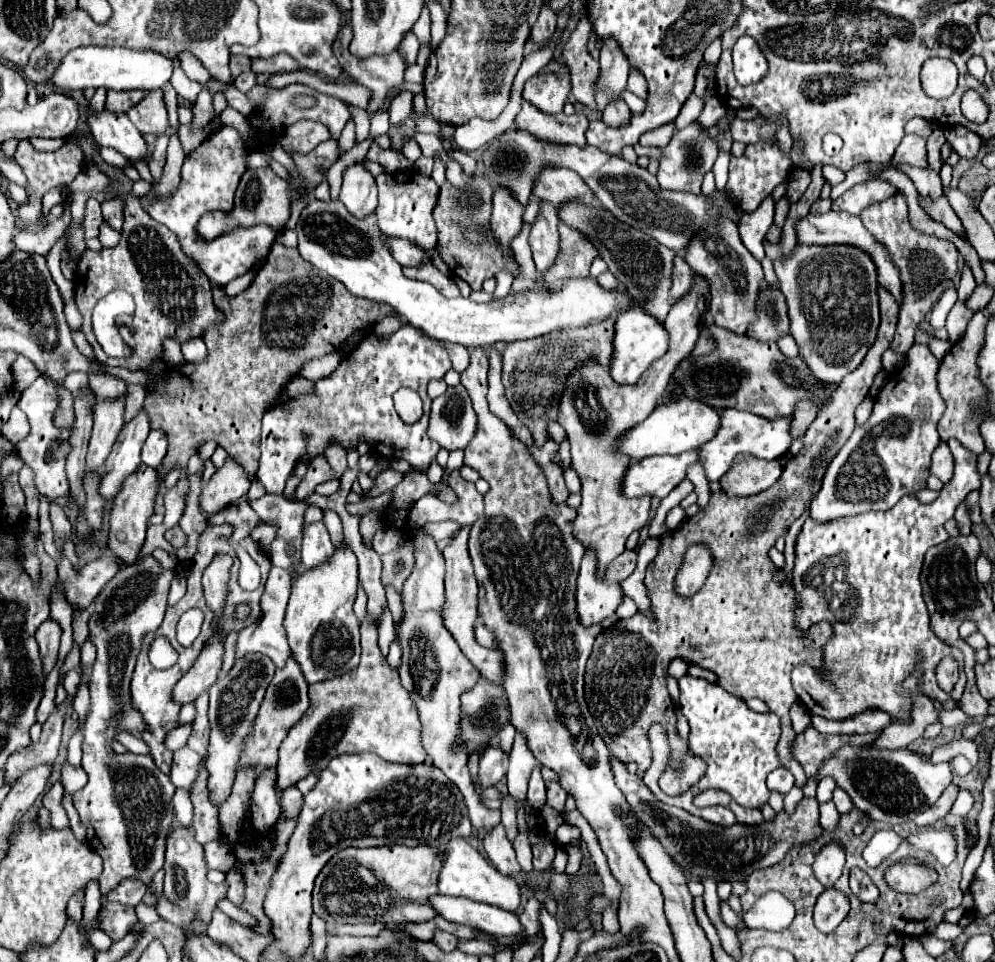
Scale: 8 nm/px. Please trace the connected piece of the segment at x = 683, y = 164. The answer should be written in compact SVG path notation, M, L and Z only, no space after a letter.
M692 123L680 131L674 133L672 141L662 149L662 159L660 159L660 171L658 171L658 183L662 189L668 191L680 191L680 193L694 193L700 195L702 189L702 177L706 171L712 169L718 153L714 151L714 143L706 143L702 139L704 127L700 123Z

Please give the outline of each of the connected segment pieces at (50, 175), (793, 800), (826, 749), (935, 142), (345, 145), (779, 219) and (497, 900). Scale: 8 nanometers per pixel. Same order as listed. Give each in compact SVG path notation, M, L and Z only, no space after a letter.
M20 141L14 157L28 177L28 189L26 189L28 191L28 203L24 203L24 219L22 221L42 225L40 223L40 219L42 219L42 195L56 185L70 185L74 181L74 177L82 171L82 167L86 163L86 157L74 141L68 141L58 151L50 151L50 153L36 151L30 141Z
M792 789L786 797L784 797L784 809L786 809L786 813L788 815L792 815L794 813L794 809L796 809L796 805L802 801L802 791L800 789Z
M808 727L802 735L796 737L796 743L792 747L794 757L802 765L808 779L814 779L818 775L818 769L824 761L832 759L834 753L844 745L864 745L870 739L876 739L880 733L868 733L868 735L822 735L814 727Z
M936 129L936 139L930 137L928 139L928 163L930 163L930 169L940 169L940 147L946 143L944 139L944 133L942 129Z
M350 121L350 123L344 127L344 131L342 131L340 139L338 139L338 153L342 155L342 153L350 151L350 149L354 147L354 143L356 143L356 139L354 139L354 123Z
M785 194L780 201L775 204L775 215L774 221L776 221L776 225L778 228L782 229L785 223L786 215L790 209L790 201L788 196Z
M462 837L450 839L448 847L444 849L444 861L442 861L440 877L438 877L438 891L444 893L444 895L468 897L468 899L474 899L474 901L498 905L498 907L508 909L508 911L516 911L518 905L520 905L520 885L516 883L516 879L496 871L484 859L484 855L478 849L474 849Z

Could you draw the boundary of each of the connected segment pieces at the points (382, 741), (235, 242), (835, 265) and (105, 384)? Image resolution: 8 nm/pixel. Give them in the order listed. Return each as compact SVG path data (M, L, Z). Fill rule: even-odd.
M364 647L360 665L354 671L348 671L346 675L326 679L322 683L310 685L310 707L302 715L302 719L290 729L286 739L280 745L280 761L278 761L278 785L282 789L296 785L302 777L308 773L318 773L330 759L342 755L342 753L358 753L358 751L370 751L380 755L386 761L394 763L422 763L426 759L426 751L420 737L420 719L418 709L414 701L410 699L410 693L402 687L398 669L390 667L388 661L382 659L378 649Z
M224 125L220 131L212 133L198 149L186 155L184 165L182 165L182 179L170 197L166 199L152 199L148 195L142 197L144 211L152 219L164 223L170 231L176 233L182 245L182 251L200 267L200 271L210 279L210 283L218 287L224 287L232 279L250 271L256 261L256 255L266 257L278 235L268 225L236 227L210 241L202 239L196 231L196 225L204 213L210 213L210 211L230 213L232 211L234 191L238 187L242 173L246 171L246 153L248 153L248 147L244 147L244 141L240 139L238 131L234 127Z
M796 247L786 259L776 259L774 269L788 305L790 335L796 339L802 359L806 359L816 379L838 385L846 373L852 373L862 363L876 339L880 313L874 263L856 247Z
M90 373L90 387L96 395L96 399L112 401L118 397L124 397L126 383L120 377L112 377L106 373Z

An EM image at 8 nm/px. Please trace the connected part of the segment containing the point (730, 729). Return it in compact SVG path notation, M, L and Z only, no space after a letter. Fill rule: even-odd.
M684 675L678 683L680 683L680 709L690 723L688 749L694 757L700 757L708 765L708 771L688 791L676 796L664 794L658 785L658 775L662 773L663 764L667 762L669 741L664 727L654 724L648 732L653 759L650 769L643 777L646 787L662 803L683 808L698 817L700 817L698 810L692 801L702 789L719 788L714 783L734 783L730 790L722 791L726 791L730 795L732 793L732 797L738 803L742 803L744 807L760 809L762 805L766 805L768 797L770 797L770 789L766 787L766 775L770 771L774 771L776 767L782 767L782 763L776 755L776 743L780 737L780 721L776 719L776 715L772 715L772 713L758 715L758 713L750 711L742 699L734 699L734 695L726 693L718 683L710 683L706 679Z

